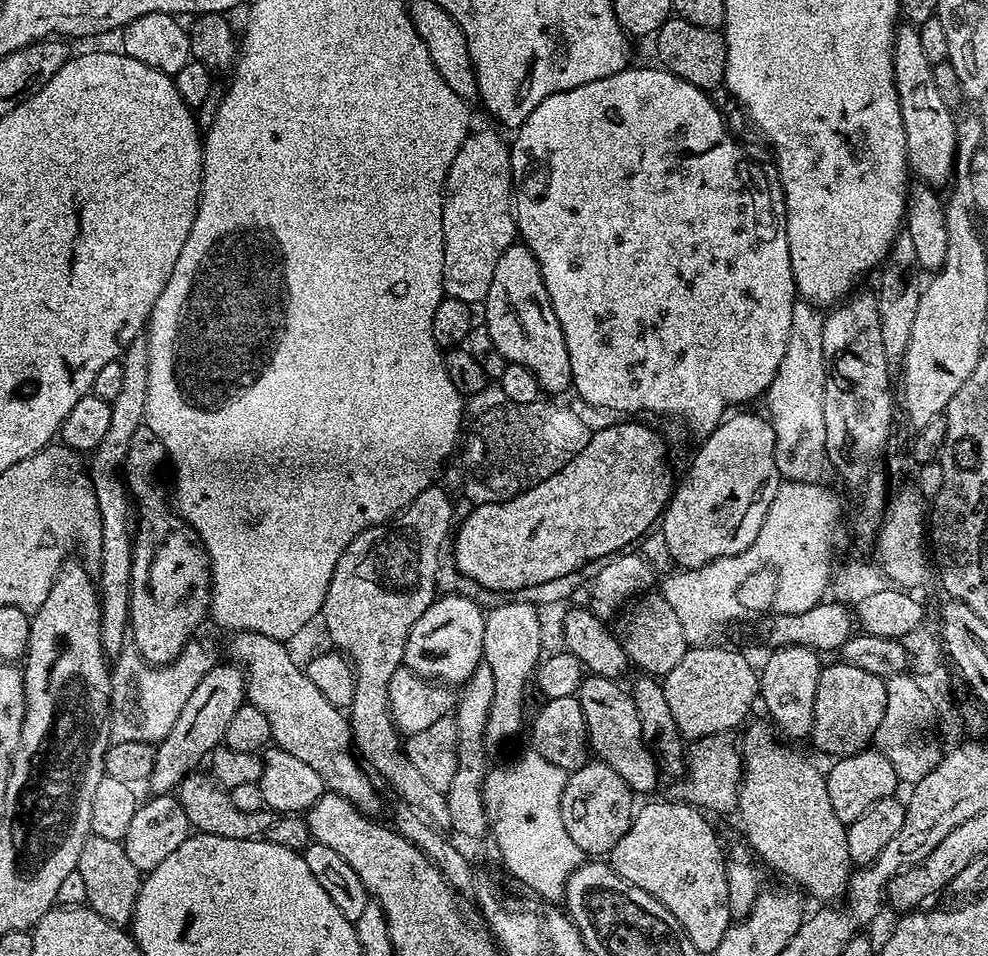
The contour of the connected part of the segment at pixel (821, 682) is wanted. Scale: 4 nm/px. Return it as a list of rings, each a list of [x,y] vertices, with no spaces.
[[[825,663],[820,669],[810,737],[811,743],[816,743],[817,750],[831,758],[863,752],[875,741],[878,722],[882,722],[882,714],[886,714],[885,677],[858,670],[858,666],[835,663]]]

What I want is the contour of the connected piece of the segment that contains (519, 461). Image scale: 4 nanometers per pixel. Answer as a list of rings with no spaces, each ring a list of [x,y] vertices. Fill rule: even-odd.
[[[543,399],[533,404],[500,402],[497,408],[486,409],[473,422],[472,429],[470,424],[462,440],[464,496],[469,505],[512,500],[528,489],[528,480],[536,484],[542,482],[582,454],[588,444],[590,428],[570,409],[544,403]]]

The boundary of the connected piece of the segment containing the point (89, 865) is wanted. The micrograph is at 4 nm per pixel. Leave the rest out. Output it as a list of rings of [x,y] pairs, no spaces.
[[[89,834],[82,846],[82,854],[78,854],[76,871],[82,874],[86,885],[87,907],[93,908],[111,924],[124,926],[131,921],[132,905],[140,893],[142,874],[130,863],[130,858],[126,858],[126,850],[121,841]]]

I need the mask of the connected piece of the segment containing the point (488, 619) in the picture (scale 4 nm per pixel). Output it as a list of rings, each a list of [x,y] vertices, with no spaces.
[[[527,602],[500,604],[484,618],[484,658],[494,674],[494,702],[486,722],[485,741],[489,745],[504,744],[524,724],[524,687],[542,660],[540,654],[540,616]]]

